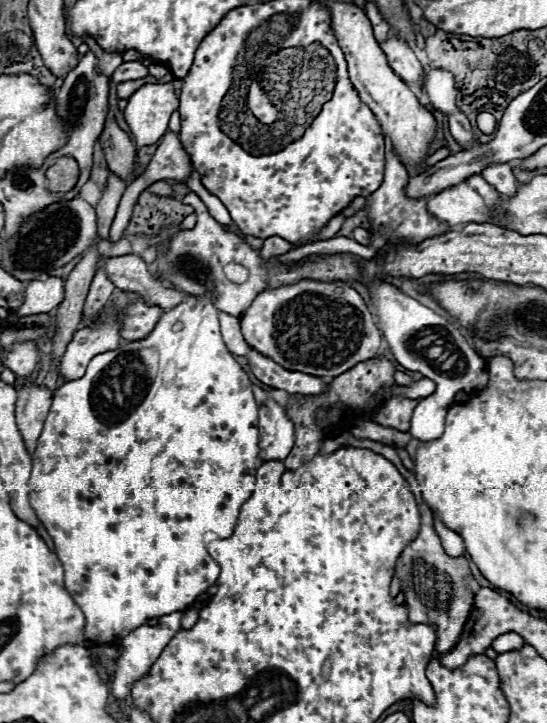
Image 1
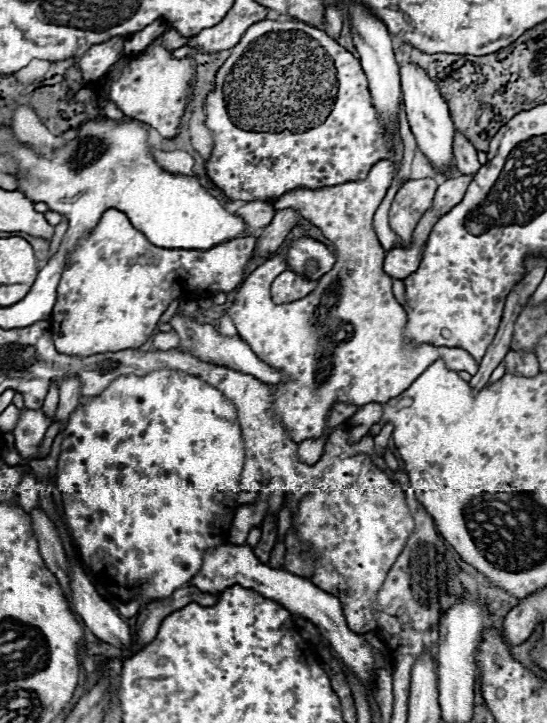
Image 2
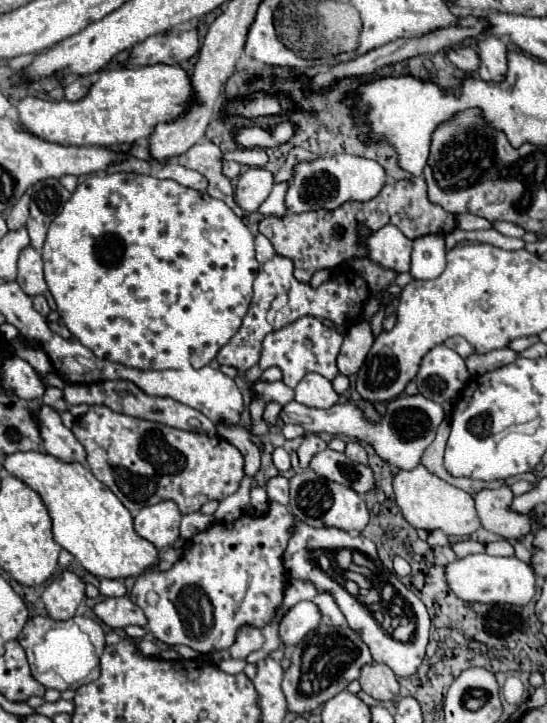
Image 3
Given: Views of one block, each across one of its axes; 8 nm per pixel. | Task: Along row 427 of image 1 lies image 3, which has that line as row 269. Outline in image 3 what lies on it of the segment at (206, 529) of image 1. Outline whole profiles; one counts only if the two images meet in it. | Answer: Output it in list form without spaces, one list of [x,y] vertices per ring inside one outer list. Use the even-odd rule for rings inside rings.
[[[124,172],[96,174],[78,184],[72,198],[64,204],[62,212],[50,224],[42,248],[42,260],[44,260],[44,278],[56,300],[58,314],[62,316],[64,324],[74,334],[74,338],[88,346],[98,358],[114,360],[118,364],[140,370],[168,370],[168,368],[178,370],[184,368],[186,364],[202,368],[212,358],[216,358],[218,350],[236,334],[244,314],[248,312],[252,300],[252,282],[260,266],[254,258],[254,236],[246,228],[246,224],[222,200],[216,200],[206,192],[184,188],[174,180],[160,180],[148,174],[124,174]]]

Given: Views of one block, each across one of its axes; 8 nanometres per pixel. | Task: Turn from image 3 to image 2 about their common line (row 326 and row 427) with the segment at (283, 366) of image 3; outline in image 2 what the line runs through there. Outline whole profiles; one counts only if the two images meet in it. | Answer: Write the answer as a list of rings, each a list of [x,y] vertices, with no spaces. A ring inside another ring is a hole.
[[[390,160],[376,162],[370,170],[378,170],[378,174],[368,174],[364,180],[350,180],[338,186],[326,186],[318,190],[316,202],[298,202],[294,204],[280,204],[280,208],[296,208],[300,210],[302,218],[314,222],[326,238],[334,240],[334,250],[346,242],[346,270],[334,272],[330,276],[330,286],[316,286],[306,298],[290,302],[290,304],[274,304],[270,298],[270,284],[274,278],[288,270],[288,264],[284,260],[284,254],[276,254],[268,258],[262,266],[258,266],[240,286],[234,304],[230,308],[230,318],[240,334],[240,338],[252,348],[252,352],[266,362],[274,370],[282,370],[286,374],[286,382],[278,382],[272,388],[272,412],[274,418],[280,420],[280,424],[286,428],[290,438],[294,442],[302,440],[318,440],[326,430],[326,420],[336,402],[352,404],[352,406],[364,406],[368,402],[386,402],[390,398],[396,398],[402,394],[430,362],[436,362],[438,358],[444,358],[448,370],[460,372],[466,370],[470,374],[476,374],[478,364],[466,350],[446,350],[446,346],[414,346],[406,342],[404,328],[406,328],[406,312],[396,302],[392,294],[392,278],[382,270],[382,262],[386,252],[382,250],[372,218],[386,196],[386,190],[392,184],[394,178],[394,164]]]

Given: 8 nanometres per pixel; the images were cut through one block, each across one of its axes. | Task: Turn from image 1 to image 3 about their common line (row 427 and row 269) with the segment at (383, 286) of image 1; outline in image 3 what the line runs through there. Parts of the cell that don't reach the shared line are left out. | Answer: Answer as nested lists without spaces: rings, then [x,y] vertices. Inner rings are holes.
[[[422,236],[414,240],[410,274],[414,280],[438,278],[446,268],[446,248],[442,236]]]

